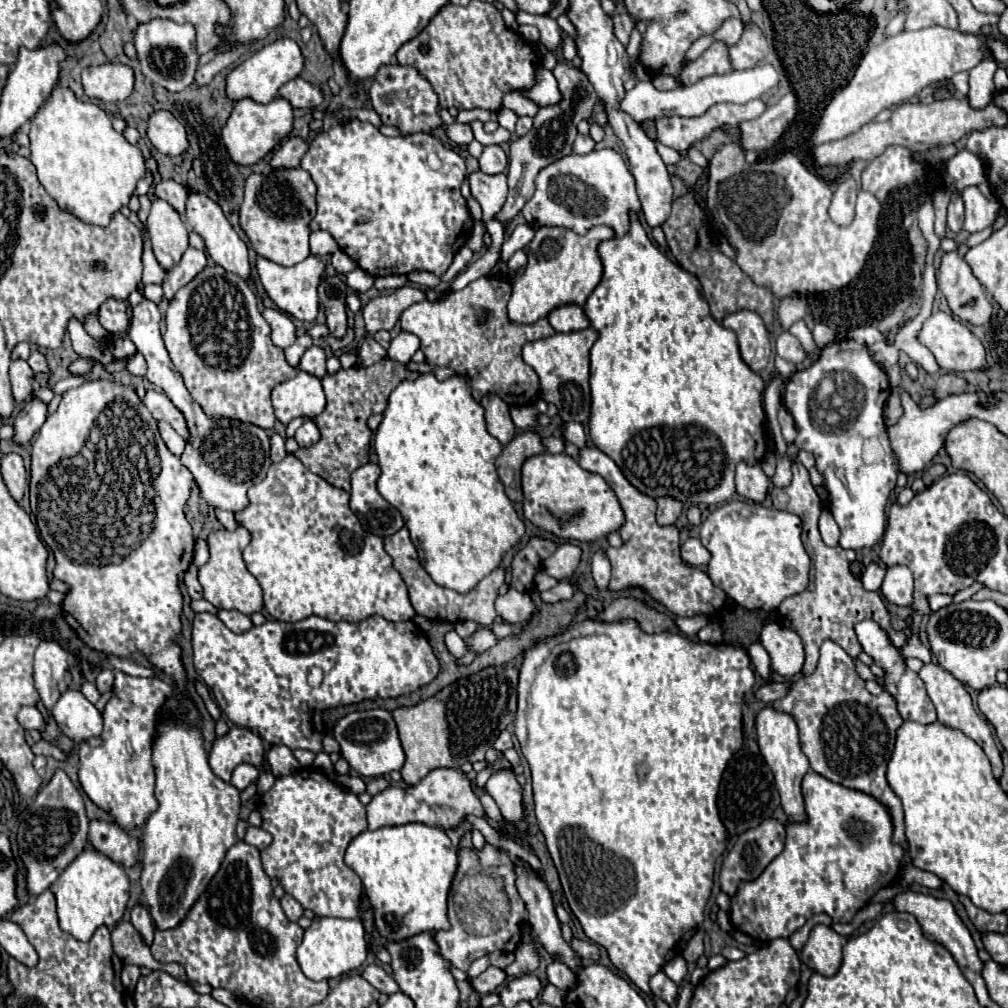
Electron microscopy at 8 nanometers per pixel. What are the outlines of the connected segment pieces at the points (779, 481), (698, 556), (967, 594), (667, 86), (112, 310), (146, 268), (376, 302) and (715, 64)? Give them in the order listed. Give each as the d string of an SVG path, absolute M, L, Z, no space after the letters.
M775 452L775 456L777 456L777 472L775 472L775 476L771 478L771 482L775 484L775 486L787 486L789 482L791 482L791 462L789 462L789 458L787 458L787 454L779 454L779 452Z
M689 538L681 544L681 558L691 566L703 566L709 562L709 550L699 542L699 538Z
M975 582L975 584L957 592L957 594L953 596L953 603L957 604L970 599L975 592L979 591L983 587L983 584L980 582Z
M655 74L653 76L653 86L659 90L673 90L677 88L677 80L669 74Z
M139 290L131 292L125 300L117 298L107 298L101 308L99 308L99 322L101 326L111 334L117 336L121 332L129 330L129 308L137 306L143 302L143 294Z
M143 234L143 242L145 242L145 252L143 252L143 284L163 284L165 274L163 268L159 266L159 262L155 260L151 246L149 246L149 238Z
M403 286L399 290L381 294L377 298L371 298L363 306L363 318L369 334L375 334L377 330L391 330L399 318L399 314L409 308L415 302L425 300L423 290L415 290L409 286Z
M713 42L699 60L695 60L689 66L683 68L679 80L681 80L683 86L689 86L689 84L695 84L697 80L701 80L705 76L727 74L731 70L733 68L731 68L731 58L729 58L727 44L725 42Z

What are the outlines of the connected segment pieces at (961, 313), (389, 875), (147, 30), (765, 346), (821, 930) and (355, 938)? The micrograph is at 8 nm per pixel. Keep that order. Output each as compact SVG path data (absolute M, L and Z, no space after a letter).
M947 252L941 258L939 278L947 280L937 284L957 320L973 326L983 326L991 320L993 306L979 280L973 276L969 264L957 252Z
M403 824L403 826L379 828L375 832L365 830L357 838L353 838L351 844L347 846L345 864L353 868L361 878L373 908L375 928L379 930L381 938L387 944L401 942L423 932L437 932L451 928L447 918L447 896L457 870L457 850L441 828L425 824Z
M153 18L145 24L139 24L135 30L135 48L145 78L171 92L179 92L191 86L199 62L199 52L195 48L195 34L197 32L193 24L177 24L169 18Z
M739 310L729 314L723 320L725 328L731 328L737 334L739 352L743 362L753 370L761 372L771 356L771 344L769 334L765 330L765 324L757 312L751 310Z
M817 924L807 944L801 950L801 960L815 972L823 976L833 976L841 966L841 950L845 938L833 932L829 926Z
M315 918L303 934L303 942L297 948L297 962L303 974L311 980L339 978L359 968L367 958L367 940L361 920L345 918Z

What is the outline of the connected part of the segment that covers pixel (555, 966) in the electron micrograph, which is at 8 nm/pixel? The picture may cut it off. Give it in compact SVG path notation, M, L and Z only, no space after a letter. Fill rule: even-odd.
M555 960L553 964L547 966L547 978L553 986L561 990L569 990L575 984L575 974L561 960Z

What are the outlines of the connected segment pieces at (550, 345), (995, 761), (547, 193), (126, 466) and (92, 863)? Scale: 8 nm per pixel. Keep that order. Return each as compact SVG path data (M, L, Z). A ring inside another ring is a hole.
M589 326L579 332L553 334L545 340L535 340L523 346L523 360L537 372L541 380L539 396L555 404L561 416L561 422L579 422L589 424L591 418L591 392L589 392L589 352L597 340L597 332Z
M931 662L931 664L923 664L923 668L919 670L919 676L921 676L921 680L923 680L925 686L927 686L927 694L929 694L931 702L933 702L933 706L935 706L935 710L937 710L939 722L943 722L943 724L947 724L947 726L951 726L951 728L957 728L957 730L961 730L965 736L969 736L971 740L975 740L975 742L985 750L985 754L987 754L987 758L989 758L989 762L991 762L991 766L993 766L993 776L999 778L1001 772L1003 772L1001 752L997 750L997 746L995 746L995 742L993 742L993 734L991 734L989 724L975 712L973 702L971 702L971 696L969 696L969 692L965 690L965 686L963 686L951 672L943 670L941 666L937 666L937 664L933 664L933 662Z
M599 148L587 156L569 154L543 168L535 180L535 194L523 206L521 214L527 224L537 230L541 226L561 226L577 234L587 232L591 226L605 224L613 228L621 238L629 232L629 212L641 212L641 204L635 192L635 180L625 166L621 154L609 148Z
M89 380L87 384L67 390L59 402L57 412L53 412L45 424L41 426L41 430L37 432L33 444L31 444L31 512L37 518L37 526L39 532L45 540L45 544L53 550L57 566L53 570L53 576L67 582L69 584L69 592L65 594L63 600L63 616L67 620L67 624L81 632L83 642L89 648L95 648L99 652L107 652L107 654L119 654L119 656L129 656L135 650L141 650L143 654L149 656L149 660L153 660L153 664L163 670L165 674L171 674L177 680L177 686L183 688L185 682L185 674L181 668L181 650L173 644L173 638L179 634L181 630L181 608L183 608L183 596L179 590L179 574L183 574L193 558L193 534L191 534L191 526L185 518L185 504L189 500L193 488L193 476L191 472L181 464L181 460L177 456L173 456L165 442L159 436L157 430L157 420L151 416L151 412L147 412L147 408L143 406L143 402L139 400L139 396L123 386L123 384L113 384L109 380ZM135 408L135 418L127 412L127 410Z
M83 850L53 884L53 894L57 898L59 926L73 938L87 942L99 926L113 930L121 922L129 900L129 878L119 862L97 850Z

